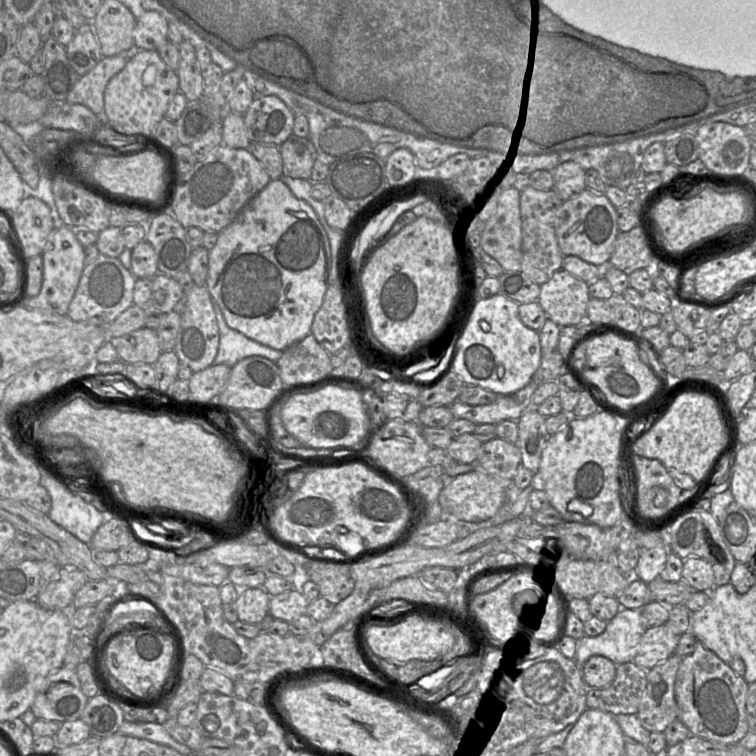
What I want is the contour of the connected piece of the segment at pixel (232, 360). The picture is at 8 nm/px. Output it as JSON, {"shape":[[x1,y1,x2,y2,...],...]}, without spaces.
{"shape":[[214,300,213,309,219,328,219,347,213,364,233,367,237,362,249,356,262,356,273,362,282,356,283,351,262,345,230,328]]}

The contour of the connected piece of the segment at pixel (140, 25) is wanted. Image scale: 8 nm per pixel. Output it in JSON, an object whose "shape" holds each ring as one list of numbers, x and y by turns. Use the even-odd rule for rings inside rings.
{"shape":[[147,11,136,19,134,46,139,50,157,50,167,40,167,20,157,11]]}

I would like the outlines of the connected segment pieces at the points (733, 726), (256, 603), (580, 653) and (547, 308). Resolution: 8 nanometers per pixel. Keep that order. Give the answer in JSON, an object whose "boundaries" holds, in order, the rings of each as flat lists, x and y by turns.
{"boundaries":[[[698,641,693,652,682,658,677,671,674,693,679,710,678,720,689,729,692,736,721,744,738,744,750,732,746,713,748,689,749,684,742,676]],[[263,587,239,589,235,601,238,618,250,624,261,624,269,615,270,595]],[[621,608,598,636,584,635,576,640,573,660,579,668,594,655,608,658,616,665,633,661,641,638,648,629,641,609]],[[560,269,541,285,538,302,549,320,560,327,577,326,587,321,591,297,589,283]]]}

